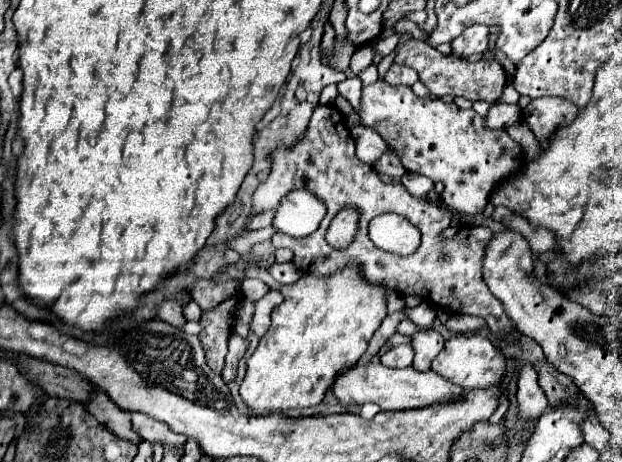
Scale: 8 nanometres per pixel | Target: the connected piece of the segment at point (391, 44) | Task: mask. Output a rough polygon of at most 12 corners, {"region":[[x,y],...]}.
{"region":[[399,35],[383,37],[375,43],[375,51],[379,55],[389,55]]}

